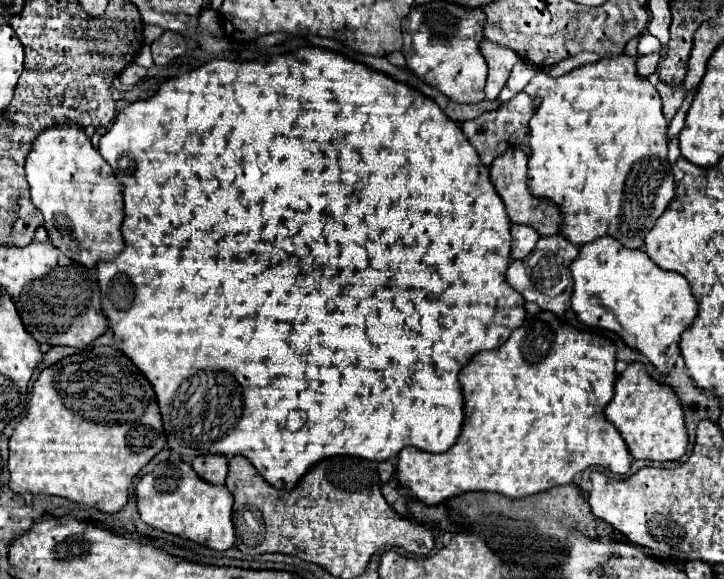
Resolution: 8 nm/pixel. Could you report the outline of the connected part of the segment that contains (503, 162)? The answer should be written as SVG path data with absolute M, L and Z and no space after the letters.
M509 148L507 152L503 152L501 156L497 156L489 168L489 178L491 184L495 186L497 194L501 196L505 208L507 208L507 216L513 224L525 224L531 226L533 230L537 230L539 236L553 236L557 234L557 228L561 224L561 212L557 212L549 202L543 200L533 200L533 196L529 196L525 178L527 178L527 154L519 148Z

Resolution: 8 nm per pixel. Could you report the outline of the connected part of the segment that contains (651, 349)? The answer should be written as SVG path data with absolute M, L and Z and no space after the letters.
M601 238L579 248L577 260L571 264L571 276L571 308L581 324L615 332L629 348L647 356L659 374L671 372L679 356L681 334L693 324L699 310L689 282L681 274L657 270L657 264L643 250L627 250Z

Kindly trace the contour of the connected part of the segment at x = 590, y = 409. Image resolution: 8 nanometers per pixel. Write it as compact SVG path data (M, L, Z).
M539 312L537 316L529 316L523 326L519 326L517 330L513 330L513 334L509 336L509 340L495 348L495 350L487 350L477 354L461 372L459 372L459 384L461 384L461 392L463 392L463 402L465 402L465 420L461 426L461 434L457 438L457 442L443 454L429 454L429 452L421 452L417 448L403 448L397 456L397 480L401 486L409 488L413 492L413 496L417 500L421 500L427 506L439 506L441 502L467 494L467 492L497 492L503 494L507 498L527 498L539 492L545 492L553 486L563 486L573 482L577 472L583 472L587 468L609 468L613 474L625 474L631 466L631 458L629 458L629 450L627 444L623 442L621 434L615 430L613 424L609 424L603 416L605 406L611 402L613 398L613 384L615 384L615 344L603 336L591 334L591 332L583 332L583 330L575 330L567 324L561 324L551 312Z

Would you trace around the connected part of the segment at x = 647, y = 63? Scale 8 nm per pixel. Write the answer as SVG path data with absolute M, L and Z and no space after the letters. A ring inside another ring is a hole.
M659 50L653 52L653 54L647 54L647 56L637 56L637 70L639 70L639 74L645 76L645 78L647 78L649 74L653 74L653 72L657 70L659 58L661 58Z

